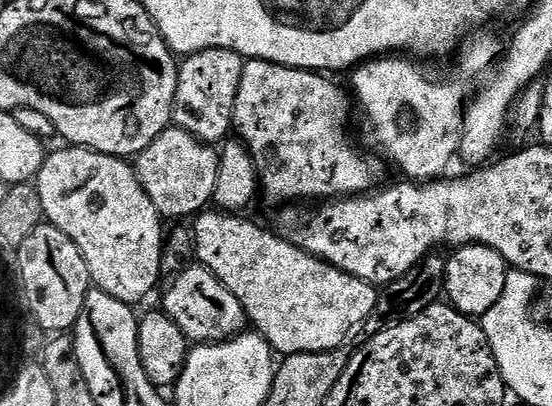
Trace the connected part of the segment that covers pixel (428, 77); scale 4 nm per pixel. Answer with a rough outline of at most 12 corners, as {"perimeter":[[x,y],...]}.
{"perimeter":[[463,36],[449,71],[359,64],[350,91],[375,150],[431,181],[460,150],[466,104],[502,55]]}

